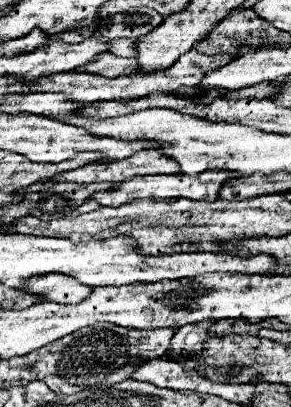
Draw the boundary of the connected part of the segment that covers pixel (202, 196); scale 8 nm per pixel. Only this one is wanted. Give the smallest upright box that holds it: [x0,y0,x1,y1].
[95,170,239,206]

